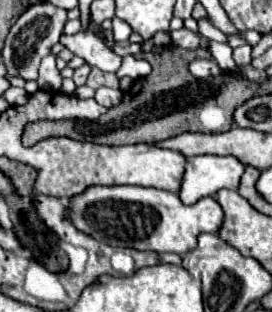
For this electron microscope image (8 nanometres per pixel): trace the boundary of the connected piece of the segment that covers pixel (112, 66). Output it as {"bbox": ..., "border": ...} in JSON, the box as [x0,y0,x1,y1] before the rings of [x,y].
{"bbox":[60,30,122,72],"border":[[[80,30],[72,36],[62,34],[60,44],[64,44],[64,48],[68,48],[72,54],[86,60],[90,66],[96,66],[104,72],[116,72],[120,68],[122,58],[118,54],[110,54],[110,50],[100,42],[100,38],[88,30]]]}

